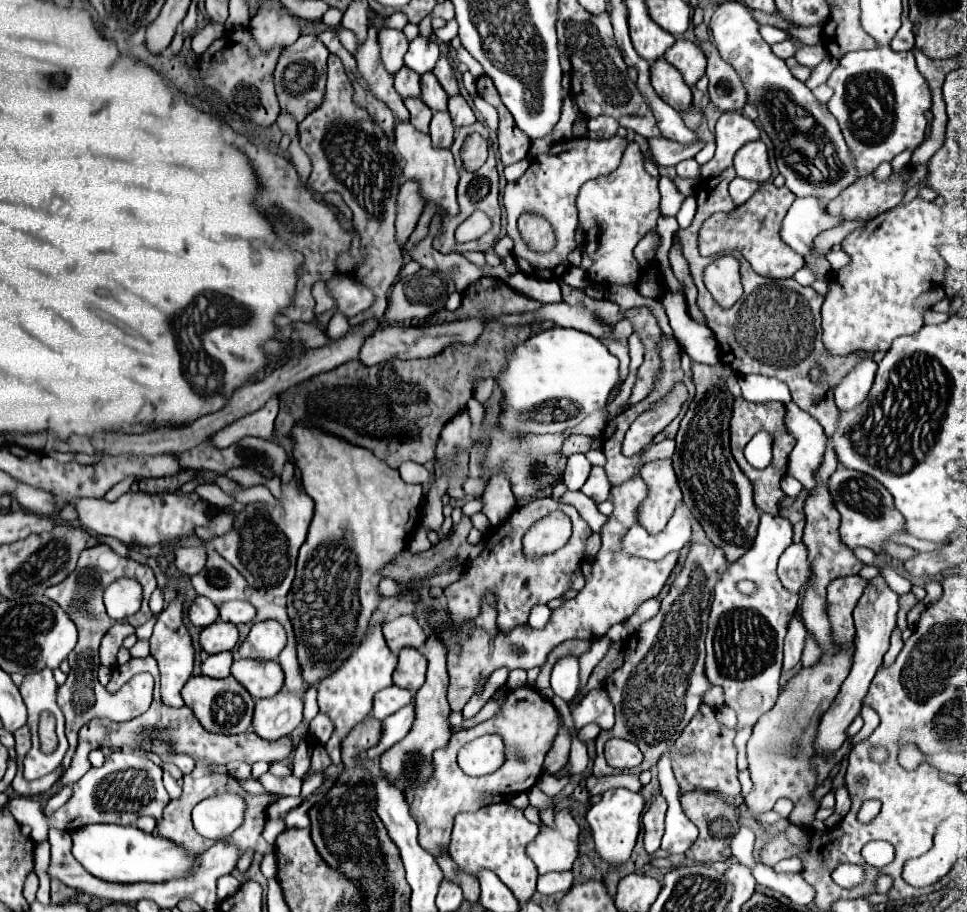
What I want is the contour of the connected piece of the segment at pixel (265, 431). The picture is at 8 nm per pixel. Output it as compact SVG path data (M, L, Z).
M273 396L273 400L269 400L269 404L265 404L261 410L251 412L251 414L239 418L237 422L233 422L231 426L227 426L225 430L217 432L213 436L213 446L227 448L233 442L237 442L249 434L259 436L259 438L271 438L277 410L279 410L279 400L277 400L277 396Z

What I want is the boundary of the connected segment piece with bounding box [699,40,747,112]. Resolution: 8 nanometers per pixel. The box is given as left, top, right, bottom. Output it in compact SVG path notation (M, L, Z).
M699 40L699 46L707 54L707 78L709 78L711 102L723 112L729 112L729 110L741 112L741 108L747 102L747 92L737 72L731 68L731 64L721 60L721 56L717 54L715 46L709 40L705 42Z

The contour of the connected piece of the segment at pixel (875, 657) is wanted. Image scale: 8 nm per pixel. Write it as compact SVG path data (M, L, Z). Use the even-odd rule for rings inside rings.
M879 574L877 578L869 580L863 596L859 598L853 618L855 618L855 654L853 654L853 664L849 670L849 676L845 678L845 682L841 684L841 690L837 694L837 698L833 700L833 704L829 706L829 710L821 716L819 728L817 728L817 736L813 742L815 748L815 756L817 754L825 754L825 752L835 752L841 748L841 744L847 740L845 736L845 728L855 720L855 716L861 710L861 700L877 672L877 668L883 662L883 654L889 648L889 636L891 630L897 624L897 610L899 610L899 594L893 592L889 588L889 584L885 584L885 578Z

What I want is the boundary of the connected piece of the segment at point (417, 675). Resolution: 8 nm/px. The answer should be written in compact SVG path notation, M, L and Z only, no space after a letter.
M403 648L399 654L399 664L393 672L393 682L415 694L425 682L425 670L427 670L425 656L419 650Z

